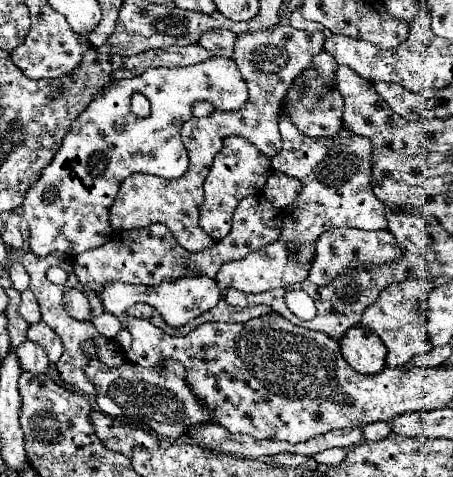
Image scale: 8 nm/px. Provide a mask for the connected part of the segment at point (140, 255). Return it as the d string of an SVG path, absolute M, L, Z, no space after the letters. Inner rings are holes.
M255 194L239 202L239 208L233 214L231 234L225 236L223 240L217 240L207 250L187 252L175 240L169 228L163 226L161 230L157 226L157 230L153 230L153 224L151 224L141 230L127 230L127 232L115 234L107 244L75 256L73 272L79 278L79 282L93 292L101 292L103 286L113 282L157 286L163 280L179 280L183 276L208 276L215 280L219 268L225 262L241 260L249 252L275 242L281 236L281 228L283 228L281 210L277 210L263 194ZM161 248L175 248L175 250L161 250Z

